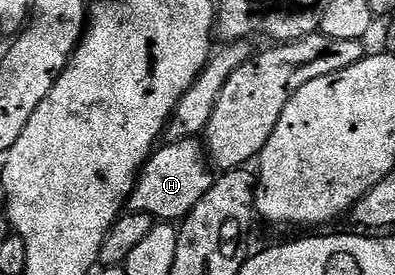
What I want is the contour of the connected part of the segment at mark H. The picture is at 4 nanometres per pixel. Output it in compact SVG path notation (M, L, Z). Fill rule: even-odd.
M200 138L166 142L158 146L137 176L137 184L129 195L130 212L152 215L157 221L181 221L203 201L215 178L214 168ZM165 146L165 147L164 147Z

